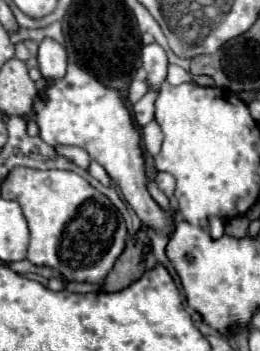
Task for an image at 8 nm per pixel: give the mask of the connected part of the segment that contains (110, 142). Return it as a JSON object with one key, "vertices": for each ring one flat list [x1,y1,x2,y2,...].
{"vertices":[[69,64,67,74,63,76,63,80,55,80,47,86,45,94,35,102,33,106,35,110,35,122,39,126,39,136,51,144,51,146,79,146,83,150,89,152,91,160,99,162,111,176,111,180,117,182,117,186,121,188,127,204,137,212,137,216,141,218,141,222,149,228,153,228,157,234,171,238,171,234,175,232,177,226,177,216,167,216,167,212,151,198,151,194,147,192,147,176,145,176,145,160,143,160,143,152,141,152,141,136,137,126,131,120,131,114,125,108,125,102,121,98,121,94,117,90,105,88,103,84,99,84,91,74,83,72,77,64]]}

